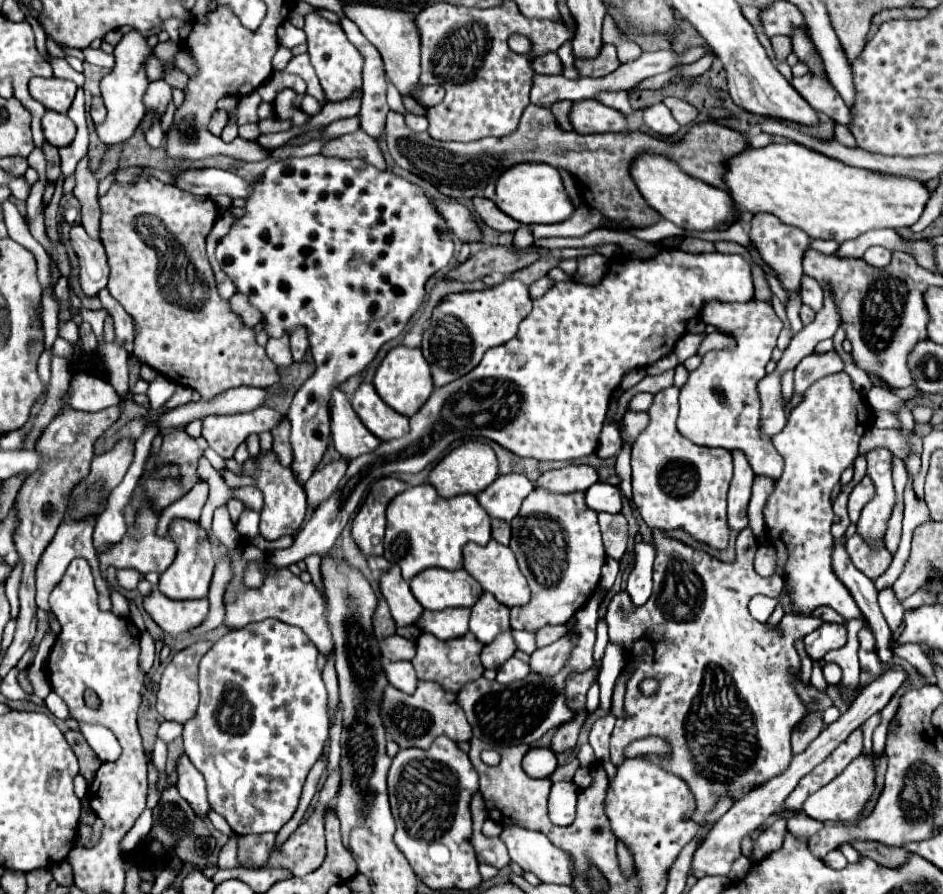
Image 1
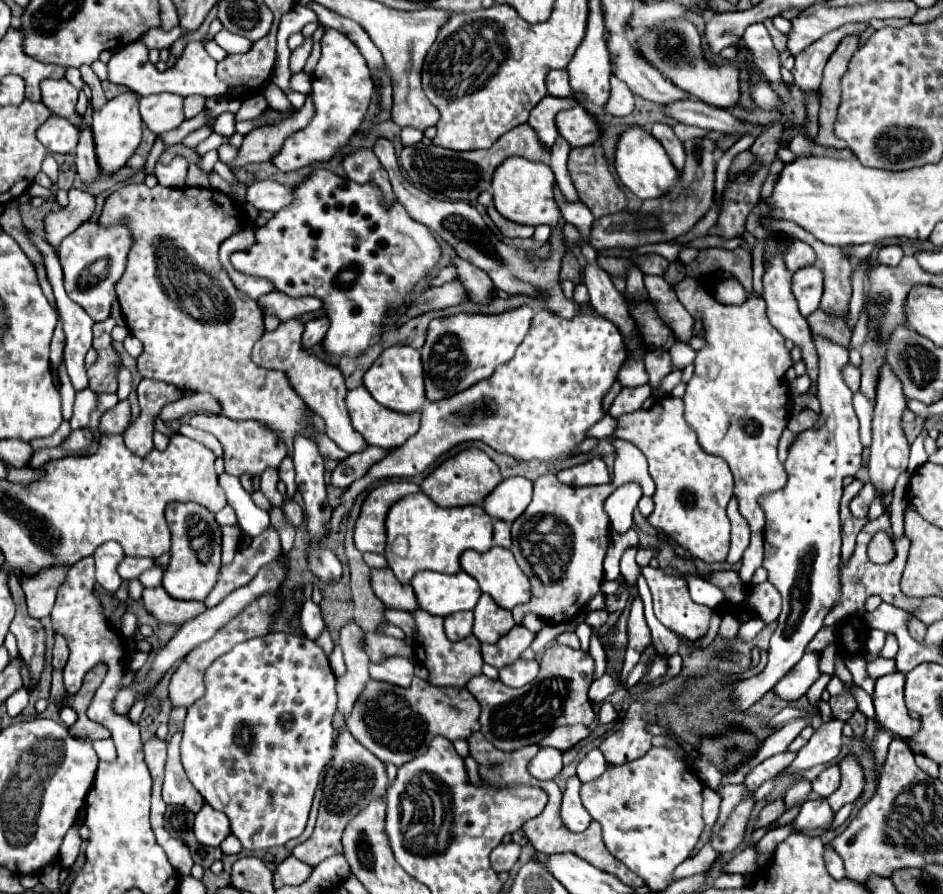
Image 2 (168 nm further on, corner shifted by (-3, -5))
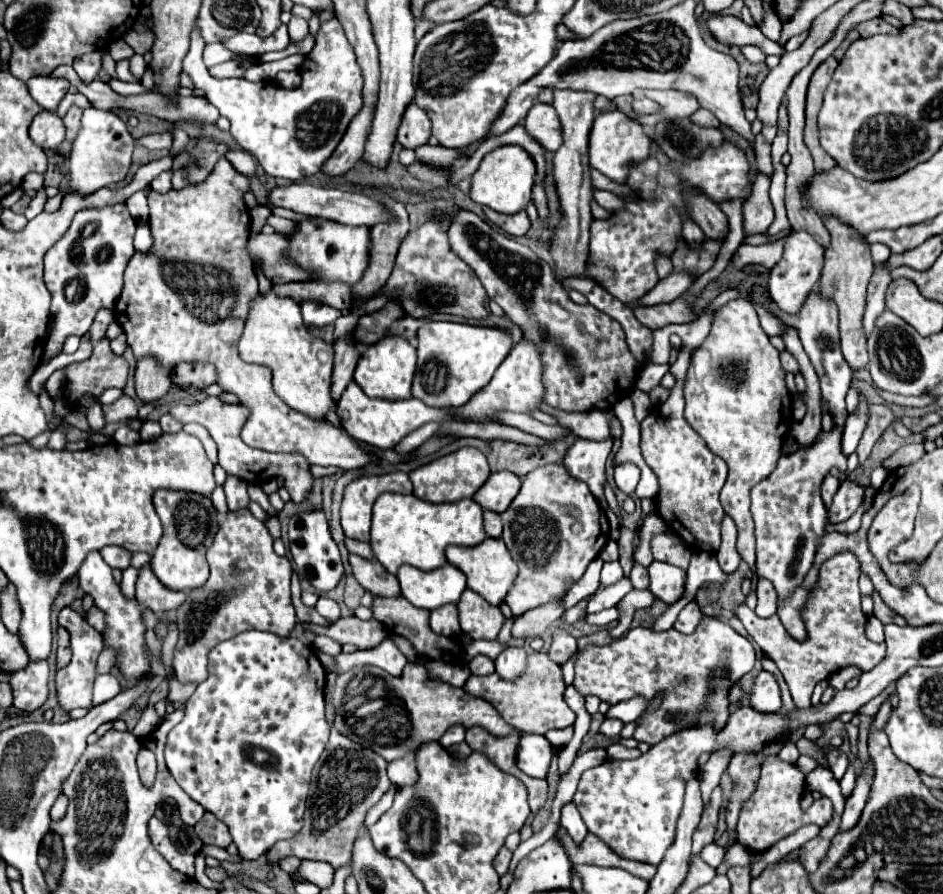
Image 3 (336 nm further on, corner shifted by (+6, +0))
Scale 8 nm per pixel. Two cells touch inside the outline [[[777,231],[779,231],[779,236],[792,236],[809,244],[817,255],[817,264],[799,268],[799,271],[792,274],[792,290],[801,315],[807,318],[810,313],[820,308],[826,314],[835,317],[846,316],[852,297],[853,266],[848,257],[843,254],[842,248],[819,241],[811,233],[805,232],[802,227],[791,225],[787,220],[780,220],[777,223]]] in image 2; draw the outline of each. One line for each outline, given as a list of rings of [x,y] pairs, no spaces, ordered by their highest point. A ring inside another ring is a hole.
[[[780,220],[777,223],[777,231],[779,236],[792,236],[804,241],[815,251],[817,264],[824,279],[820,309],[835,317],[846,316],[852,297],[853,266],[843,254],[842,248],[819,241],[811,233],[805,232],[802,227],[791,225],[787,220]]]
[[[818,264],[799,268],[792,274],[792,290],[801,315],[805,318],[820,308],[824,279]]]

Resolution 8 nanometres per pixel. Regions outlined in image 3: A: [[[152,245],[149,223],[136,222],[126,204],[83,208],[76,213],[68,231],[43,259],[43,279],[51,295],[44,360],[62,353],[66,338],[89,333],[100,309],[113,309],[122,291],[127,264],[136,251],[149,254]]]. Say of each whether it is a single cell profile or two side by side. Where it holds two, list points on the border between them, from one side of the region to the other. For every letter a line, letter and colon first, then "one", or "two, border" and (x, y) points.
A: two, border (137, 222), (132, 239), (132, 245), (137, 250)

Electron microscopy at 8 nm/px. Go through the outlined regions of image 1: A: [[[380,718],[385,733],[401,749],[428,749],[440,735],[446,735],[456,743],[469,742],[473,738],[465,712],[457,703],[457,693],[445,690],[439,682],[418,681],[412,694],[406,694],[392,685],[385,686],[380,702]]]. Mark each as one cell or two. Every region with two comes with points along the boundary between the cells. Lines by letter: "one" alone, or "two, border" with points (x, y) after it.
A: one

